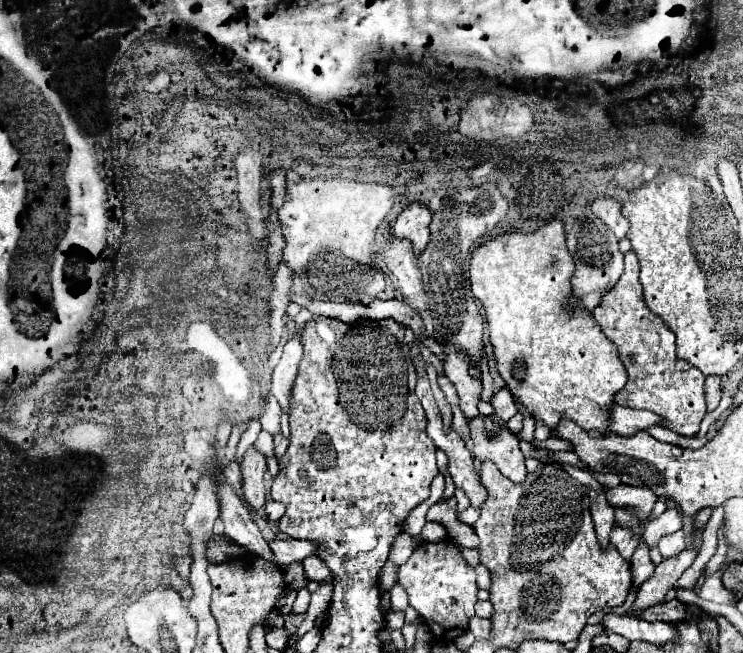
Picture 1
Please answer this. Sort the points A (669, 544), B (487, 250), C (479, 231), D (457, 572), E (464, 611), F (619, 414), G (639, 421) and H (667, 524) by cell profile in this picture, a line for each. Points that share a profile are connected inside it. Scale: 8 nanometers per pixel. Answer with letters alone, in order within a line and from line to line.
A
B
C
D E
F G
H

